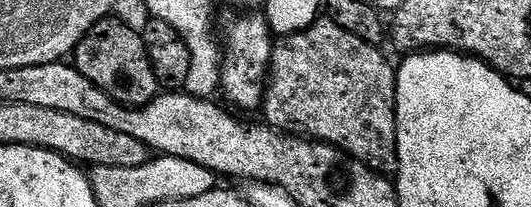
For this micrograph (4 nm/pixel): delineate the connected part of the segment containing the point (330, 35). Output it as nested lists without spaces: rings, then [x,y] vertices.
[[[328,16],[319,17],[317,22],[300,32],[279,37],[270,57],[270,72],[265,85],[265,121],[275,130],[327,142],[329,146],[336,146],[360,160],[368,168],[387,176],[393,175],[398,164],[398,76],[395,63],[390,63],[382,52],[379,47],[360,40],[360,36],[344,32],[344,28],[340,28],[340,24]]]

